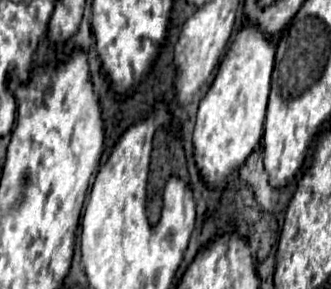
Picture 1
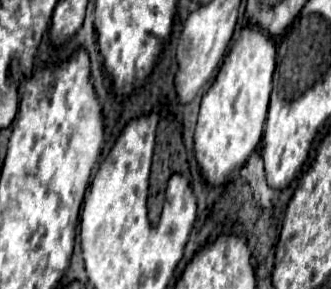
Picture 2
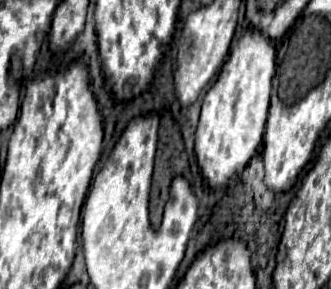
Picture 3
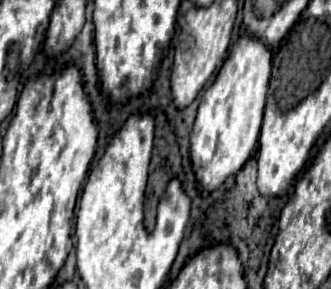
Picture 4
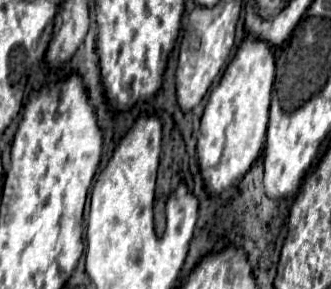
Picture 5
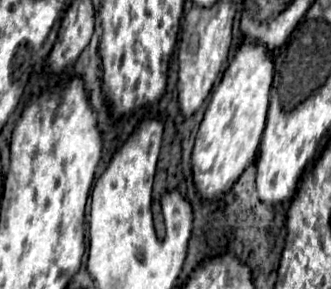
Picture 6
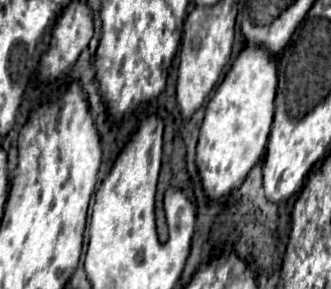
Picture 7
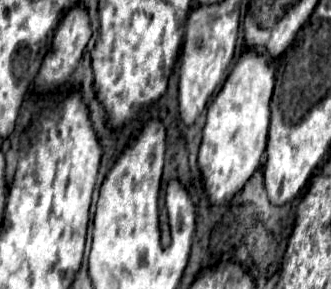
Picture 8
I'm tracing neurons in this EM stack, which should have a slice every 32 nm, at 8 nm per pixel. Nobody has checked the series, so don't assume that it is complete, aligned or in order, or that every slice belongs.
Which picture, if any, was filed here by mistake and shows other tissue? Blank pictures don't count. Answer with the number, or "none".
none

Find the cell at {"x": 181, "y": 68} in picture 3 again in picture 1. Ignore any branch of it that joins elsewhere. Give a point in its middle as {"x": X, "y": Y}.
{"x": 204, "y": 37}

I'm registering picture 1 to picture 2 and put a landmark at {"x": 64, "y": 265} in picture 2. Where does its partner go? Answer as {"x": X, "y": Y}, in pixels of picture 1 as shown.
{"x": 66, "y": 272}

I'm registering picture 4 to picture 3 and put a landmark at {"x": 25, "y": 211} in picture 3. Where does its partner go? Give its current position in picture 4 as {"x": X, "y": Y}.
{"x": 17, "y": 206}

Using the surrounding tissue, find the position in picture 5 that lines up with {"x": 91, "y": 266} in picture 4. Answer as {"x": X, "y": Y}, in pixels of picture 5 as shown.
{"x": 100, "y": 269}

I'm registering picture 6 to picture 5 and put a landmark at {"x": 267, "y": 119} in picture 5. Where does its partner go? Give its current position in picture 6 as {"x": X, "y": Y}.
{"x": 265, "y": 116}

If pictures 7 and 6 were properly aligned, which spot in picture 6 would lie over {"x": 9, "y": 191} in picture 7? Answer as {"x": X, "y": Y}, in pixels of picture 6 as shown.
{"x": 4, "y": 193}

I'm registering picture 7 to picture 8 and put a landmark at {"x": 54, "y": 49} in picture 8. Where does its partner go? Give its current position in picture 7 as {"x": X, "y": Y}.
{"x": 53, "y": 48}

